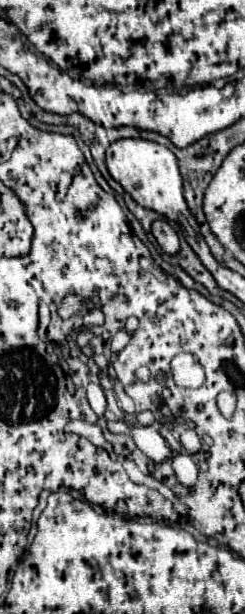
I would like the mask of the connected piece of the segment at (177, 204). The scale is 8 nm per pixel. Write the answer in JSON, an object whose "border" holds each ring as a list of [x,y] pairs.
{"border":[[[119,139],[109,145],[105,163],[107,163],[111,177],[117,183],[121,183],[121,187],[139,205],[153,209],[173,221],[179,219],[179,209],[187,209],[177,157],[165,145],[159,145],[159,143],[147,141],[147,139]]]}

